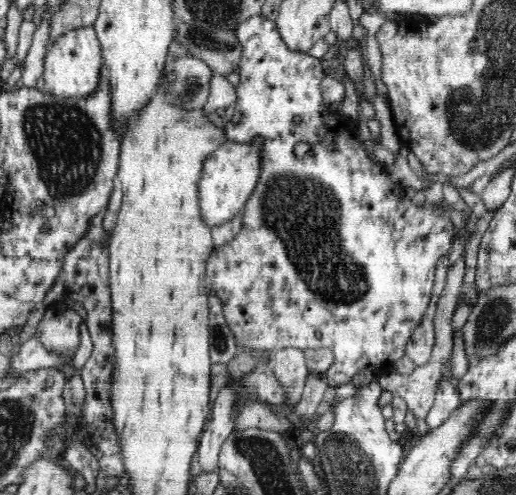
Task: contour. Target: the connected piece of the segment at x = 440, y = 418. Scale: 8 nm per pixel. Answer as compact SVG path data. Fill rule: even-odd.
M451 355L441 371L441 381L438 384L435 401L424 419L430 431L439 428L444 421L447 421L449 415L457 409L460 403L460 395L456 388L457 380L453 377L450 378L452 371L449 366L450 362ZM443 377L446 379L442 379Z

